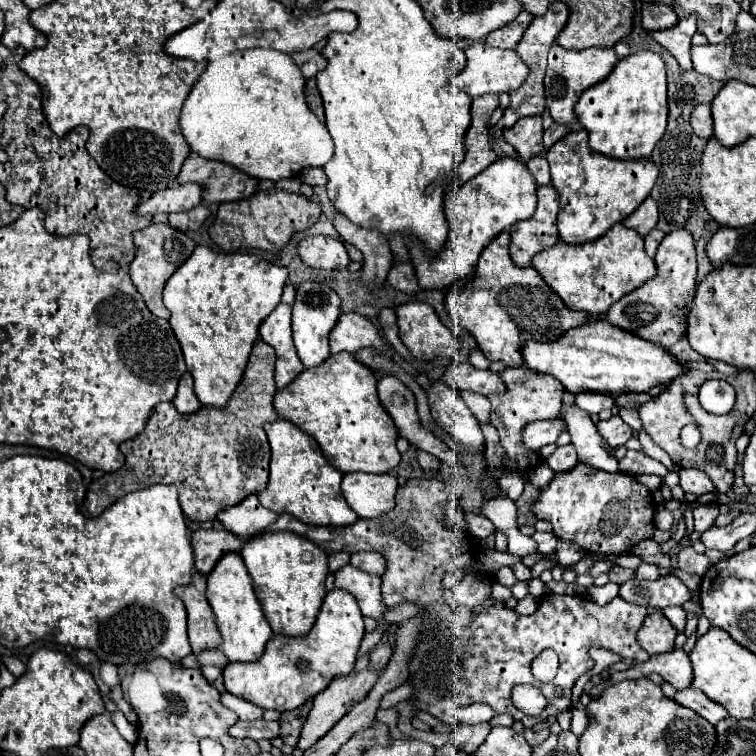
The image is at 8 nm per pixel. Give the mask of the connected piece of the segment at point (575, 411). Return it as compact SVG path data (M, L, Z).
M572 405L564 413L564 421L572 435L572 445L576 447L578 459L582 463L604 471L618 471L618 459L614 457L612 449L604 445L590 415L584 415L582 409Z

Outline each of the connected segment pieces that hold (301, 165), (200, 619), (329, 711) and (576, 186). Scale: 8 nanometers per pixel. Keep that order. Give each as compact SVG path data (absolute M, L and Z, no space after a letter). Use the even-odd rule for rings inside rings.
M274 49L236 51L208 63L180 113L180 129L190 151L272 181L294 177L306 167L324 167L334 145L306 105L304 83L292 57Z
M194 573L192 581L186 587L174 587L174 595L184 601L188 613L188 637L192 653L218 649L222 639L214 613L206 601L206 577Z
M366 669L366 671L360 671L356 675L346 675L346 677L338 677L330 683L330 687L322 693L318 693L314 697L314 705L312 705L312 711L302 727L302 733L300 733L300 739L298 739L298 749L306 751L310 749L320 737L324 737L324 733L328 733L340 719L342 715L348 713L348 707L352 707L352 703L360 703L360 699L364 699L364 695L368 695L368 691L374 687L376 679L378 679L380 671L374 671L374 669Z
M574 129L546 151L550 165L552 187L560 199L558 211L558 235L564 243L588 243L604 235L612 225L626 219L642 201L650 195L658 169L650 159L644 161L620 161L608 159L588 147L588 133Z

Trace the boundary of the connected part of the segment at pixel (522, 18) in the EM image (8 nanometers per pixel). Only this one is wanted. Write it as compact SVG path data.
M522 11L512 23L500 27L498 31L492 31L486 37L486 43L490 47L498 47L498 49L514 49L518 45L518 41L522 39L530 21L532 21L532 15L528 11Z

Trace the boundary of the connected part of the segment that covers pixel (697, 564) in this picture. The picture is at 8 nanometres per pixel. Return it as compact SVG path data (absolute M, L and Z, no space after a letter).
M680 547L678 555L676 555L678 567L686 573L696 573L696 575L704 575L710 567L710 561L706 555L696 553L692 547Z

